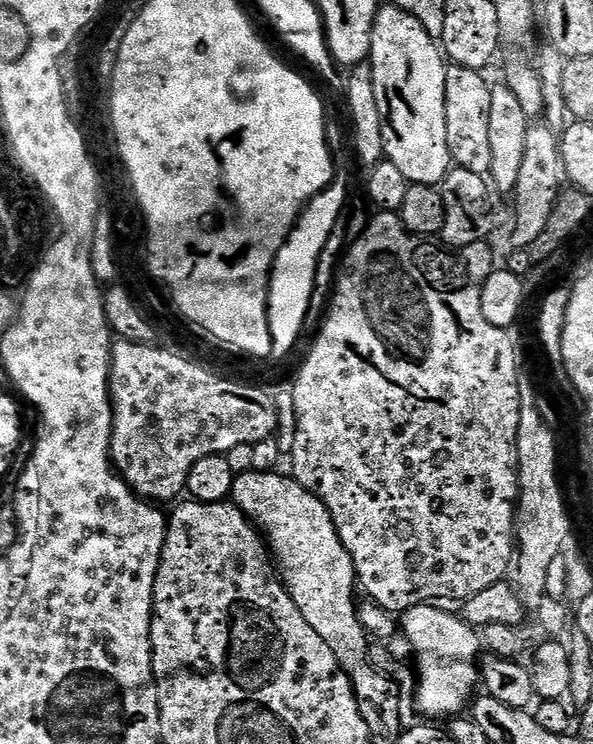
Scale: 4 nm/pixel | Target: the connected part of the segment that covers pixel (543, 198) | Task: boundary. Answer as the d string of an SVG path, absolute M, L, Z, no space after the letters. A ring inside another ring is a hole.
M534 124L528 129L526 154L523 155L514 192L518 210L514 218L514 230L510 234L510 242L514 247L522 250L529 249L536 238L546 230L551 212L567 179L564 160L560 154L559 137L548 127L540 125L542 124Z

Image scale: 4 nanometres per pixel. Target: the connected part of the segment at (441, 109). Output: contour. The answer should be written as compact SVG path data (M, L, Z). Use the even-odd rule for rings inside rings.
M395 6L381 7L376 14L376 28L372 32L370 63L373 70L374 92L377 95L378 110L384 120L384 155L402 174L409 184L443 185L444 179L454 167L446 134L446 74L449 65L441 45L406 10Z

